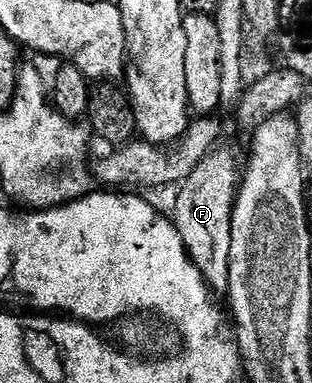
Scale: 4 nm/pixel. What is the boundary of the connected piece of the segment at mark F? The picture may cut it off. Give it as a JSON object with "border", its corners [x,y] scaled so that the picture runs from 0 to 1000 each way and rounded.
{"border":[[[696,384],[635,428],[619,452],[574,483],[558,582],[603,658],[603,676],[647,718],[683,765],[731,760],[737,705],[737,621],[744,619],[744,540],[756,533],[763,449],[756,407],[731,386]]]}

